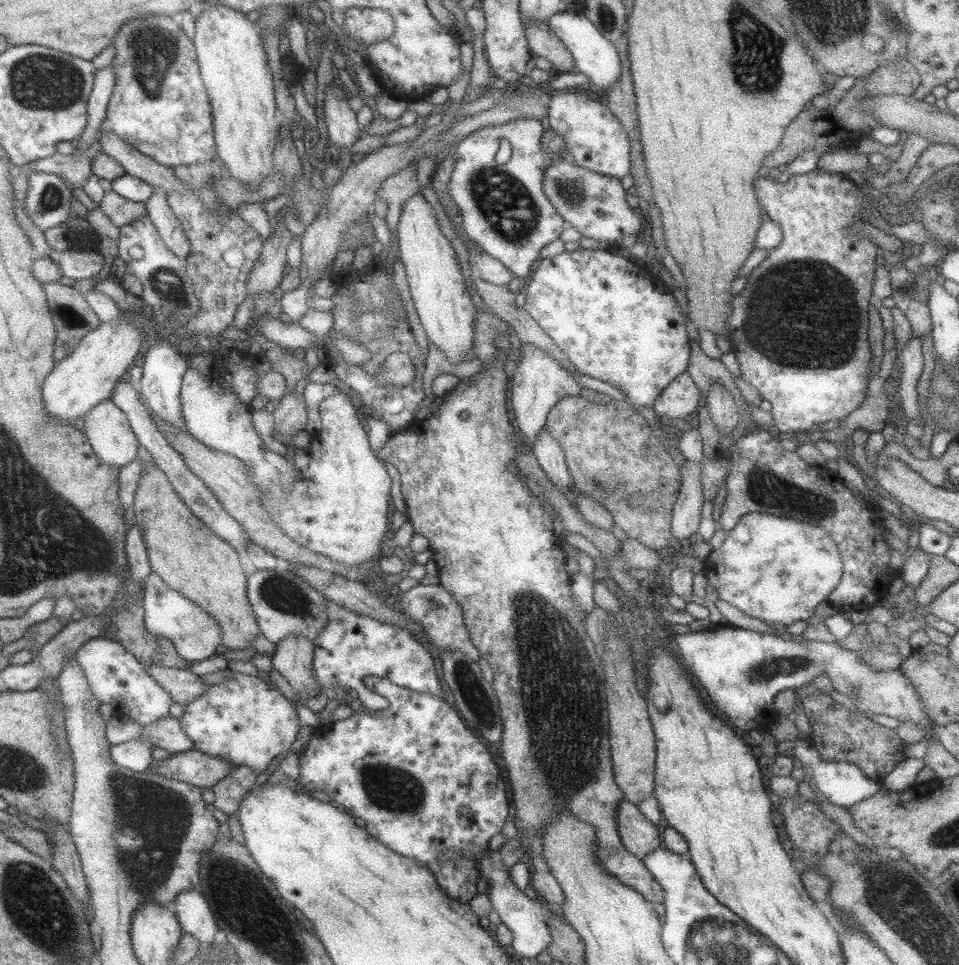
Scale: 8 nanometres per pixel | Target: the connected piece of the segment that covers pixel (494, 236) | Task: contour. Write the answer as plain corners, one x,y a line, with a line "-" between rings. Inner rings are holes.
519,116
518,119
507,120
494,127
478,128
467,134
455,146
455,163
453,163
451,177
447,183
446,192
460,213
460,224
464,235
481,248
484,254
489,254
499,260
513,279
529,277
530,266
539,259
539,252
545,245
559,239
561,232
567,228
563,218
549,203
543,193
543,168
551,164
551,157
541,149
541,124
539,119
531,116
-
501,138
506,138
511,146
509,160
504,164
497,164
495,152

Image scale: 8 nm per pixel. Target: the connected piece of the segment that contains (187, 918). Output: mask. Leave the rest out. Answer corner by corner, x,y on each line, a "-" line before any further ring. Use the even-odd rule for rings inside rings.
191,888
191,890
179,892
170,906
182,932
189,933
196,938
201,948
212,946
211,942
217,932
217,926
199,890

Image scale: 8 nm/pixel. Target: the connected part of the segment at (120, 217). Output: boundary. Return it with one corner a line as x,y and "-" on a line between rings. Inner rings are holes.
113,191
105,192
98,208
118,228
146,216
143,203
132,202

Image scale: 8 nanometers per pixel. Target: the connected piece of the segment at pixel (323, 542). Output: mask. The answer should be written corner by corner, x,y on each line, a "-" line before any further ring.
188,366
185,368
179,388
179,403
185,430
213,450
233,455
243,461
248,470
250,482
259,487
263,493
261,505
271,515
275,525
293,539
299,546
305,547
317,554
323,555
335,563
347,567
359,567
369,564
371,557
386,546
389,538
389,486
391,480
383,463
371,451
364,421
355,413
355,407
349,397
344,394
334,394
325,397
318,404
321,420
320,434
311,437
307,448
309,461
305,470
298,470
293,462
265,448
252,425
251,408
241,402
235,394
224,390
219,381
213,381
210,376
199,374

